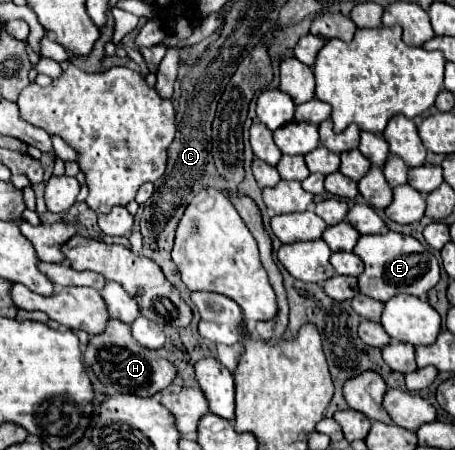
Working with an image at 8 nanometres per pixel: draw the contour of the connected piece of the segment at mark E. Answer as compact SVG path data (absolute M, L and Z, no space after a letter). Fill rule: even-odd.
M385 230L381 234L365 234L359 236L353 250L365 264L363 274L359 276L359 292L375 298L379 302L387 302L397 294L411 294L425 298L427 292L439 282L439 262L437 258L415 238Z

